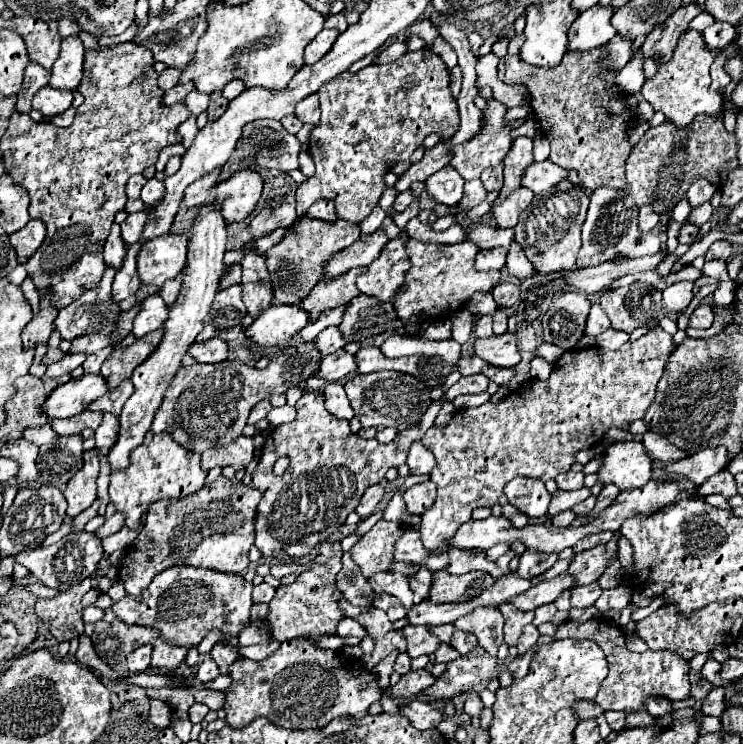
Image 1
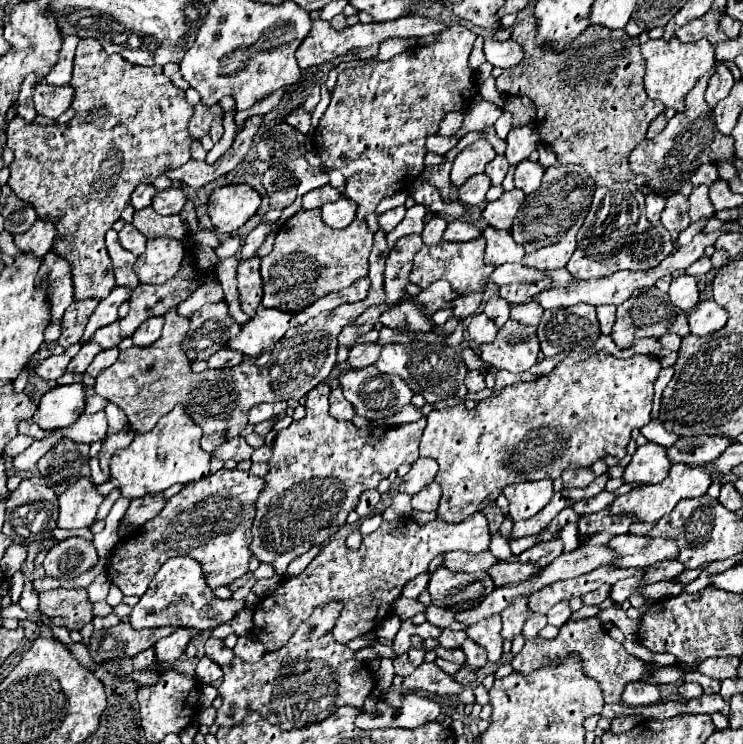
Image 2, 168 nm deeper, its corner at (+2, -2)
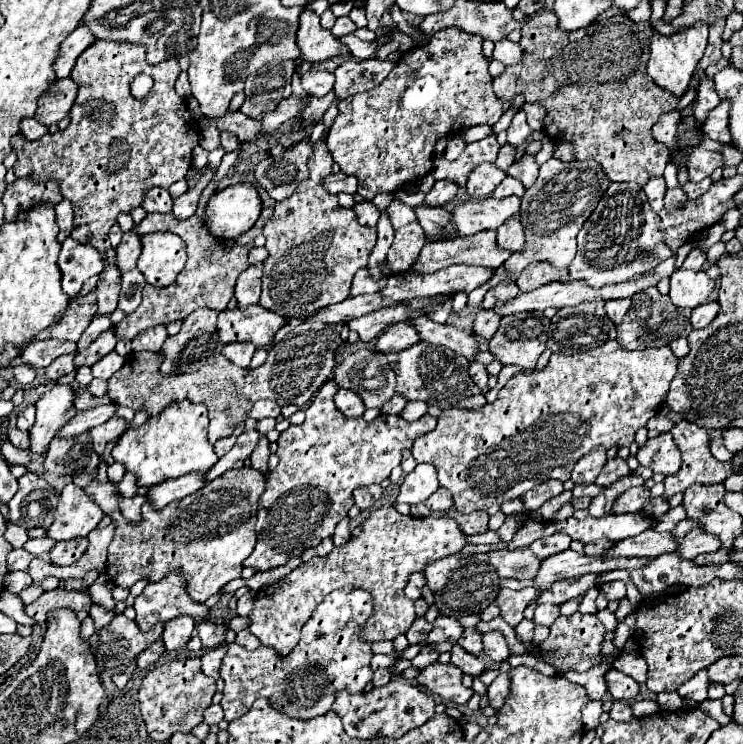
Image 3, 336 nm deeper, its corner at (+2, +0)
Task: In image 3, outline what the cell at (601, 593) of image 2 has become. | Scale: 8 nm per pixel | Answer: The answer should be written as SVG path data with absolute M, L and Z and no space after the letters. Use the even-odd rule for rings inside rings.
M619 580L617 582L609 582L609 584L601 586L599 590L605 592L609 600L623 600L627 596L627 584L625 582L619 582Z

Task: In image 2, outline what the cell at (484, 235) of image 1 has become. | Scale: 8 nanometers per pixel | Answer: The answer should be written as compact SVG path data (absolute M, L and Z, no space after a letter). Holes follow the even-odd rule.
M451 220L443 240L447 242L469 242L469 240L477 240L481 236L481 230L477 226L471 226L469 222L461 222L461 220Z

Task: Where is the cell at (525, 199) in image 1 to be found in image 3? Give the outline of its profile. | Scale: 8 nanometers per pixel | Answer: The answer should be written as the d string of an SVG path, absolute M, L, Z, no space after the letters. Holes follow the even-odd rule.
M517 196L507 198L483 198L483 200L469 200L459 204L453 212L453 232L459 238L473 236L483 230L499 228L515 210L519 210L521 200Z

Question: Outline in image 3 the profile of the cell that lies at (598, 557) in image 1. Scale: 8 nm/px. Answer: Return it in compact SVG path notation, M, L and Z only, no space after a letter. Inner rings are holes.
M685 518L683 522L679 522L673 534L679 540L677 552L683 558L693 560L699 554L719 550L719 538L715 538L715 534L703 534L703 530L699 530L699 522L691 522L691 518Z

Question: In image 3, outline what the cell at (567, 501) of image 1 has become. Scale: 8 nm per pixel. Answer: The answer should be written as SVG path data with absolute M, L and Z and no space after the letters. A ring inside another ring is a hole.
M615 456L615 458L607 460L607 464L603 466L603 470L601 470L599 478L597 478L597 486L609 486L609 484L613 484L615 480L627 476L629 472L631 472L631 470L629 470L627 462L625 462L623 458Z

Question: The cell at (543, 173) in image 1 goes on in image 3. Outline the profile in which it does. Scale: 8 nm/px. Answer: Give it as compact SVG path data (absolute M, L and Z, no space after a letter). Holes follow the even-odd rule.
M525 154L523 158L519 158L517 162L513 162L507 170L509 176L521 180L525 184L525 188L531 188L537 180L537 174L539 174L539 164L535 162L535 156L531 154Z

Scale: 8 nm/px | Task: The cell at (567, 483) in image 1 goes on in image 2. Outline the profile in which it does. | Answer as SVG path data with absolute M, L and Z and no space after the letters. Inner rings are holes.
M589 468L567 470L561 474L561 480L565 488L587 488L595 480L595 474Z

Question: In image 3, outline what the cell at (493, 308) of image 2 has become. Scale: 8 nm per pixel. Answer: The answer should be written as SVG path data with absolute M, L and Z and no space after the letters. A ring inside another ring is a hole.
M509 280L509 282L501 282L497 284L495 288L491 288L487 294L485 294L485 300L483 300L483 306L485 308L491 308L497 300L507 300L507 298L515 298L519 294L519 288L517 288L517 282L515 280Z

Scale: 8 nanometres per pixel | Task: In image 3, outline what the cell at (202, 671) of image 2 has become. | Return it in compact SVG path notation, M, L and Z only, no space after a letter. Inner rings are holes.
M227 644L219 646L219 648L213 648L213 650L207 650L203 654L203 672L211 678L219 678L219 666L221 666L221 658L225 656L227 652Z

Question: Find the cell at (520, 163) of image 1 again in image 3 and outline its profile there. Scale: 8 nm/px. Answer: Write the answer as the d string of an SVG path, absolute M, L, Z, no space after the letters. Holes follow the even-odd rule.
M519 110L515 114L515 118L511 120L511 126L509 126L507 132L509 132L509 142L513 146L521 146L527 140L527 136L529 136L529 124L527 124L527 116L525 116L523 110Z

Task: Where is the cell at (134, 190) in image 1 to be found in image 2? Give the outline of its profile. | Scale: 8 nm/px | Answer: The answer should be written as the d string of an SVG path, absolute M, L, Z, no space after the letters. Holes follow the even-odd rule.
M139 184L139 188L135 188L135 192L131 194L131 206L135 210L151 206L151 198L155 196L155 192L157 190L151 184Z

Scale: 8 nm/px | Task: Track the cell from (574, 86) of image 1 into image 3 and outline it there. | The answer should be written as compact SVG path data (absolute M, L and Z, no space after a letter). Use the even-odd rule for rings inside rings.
M543 10L541 14L529 16L525 20L521 34L523 36L519 46L523 50L523 58L521 62L507 66L505 72L495 78L495 94L503 100L511 100L515 98L515 94L523 94L525 102L543 104L547 108L547 134L557 142L573 142L577 160L593 158L603 166L603 170L613 182L637 182L643 188L649 178L663 176L663 170L669 160L669 148L653 140L651 128L661 114L677 110L679 98L655 86L655 82L651 82L647 74L649 38L653 34L651 24L635 24L627 16L613 16L603 22L593 22L589 28L563 32L557 26L555 14Z

